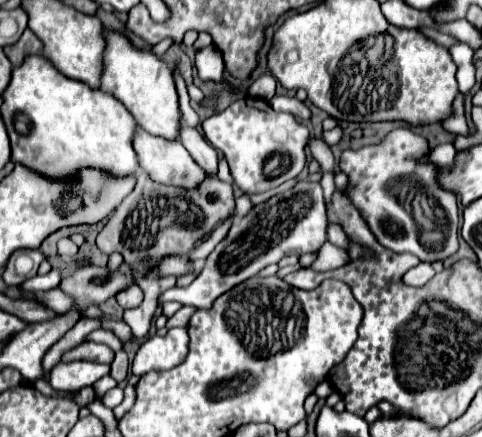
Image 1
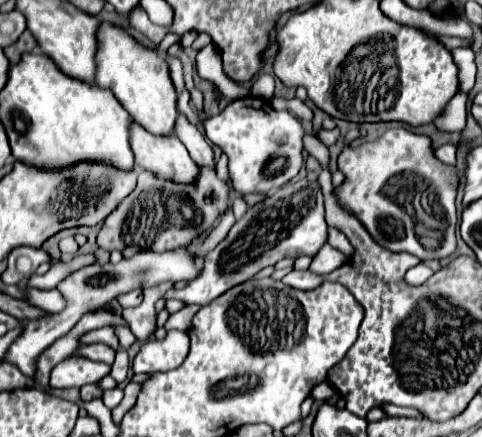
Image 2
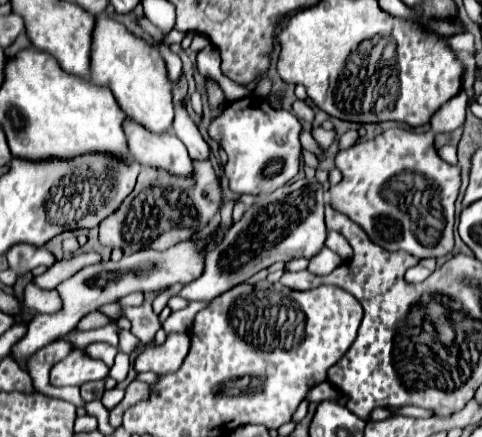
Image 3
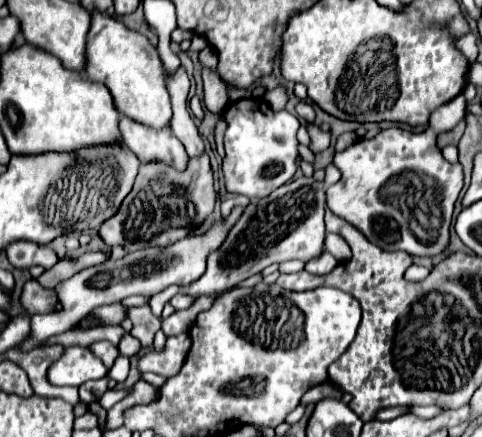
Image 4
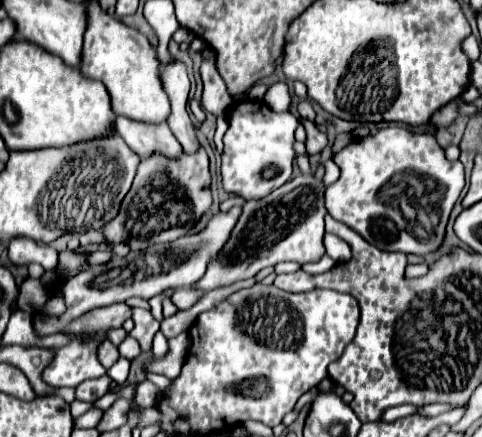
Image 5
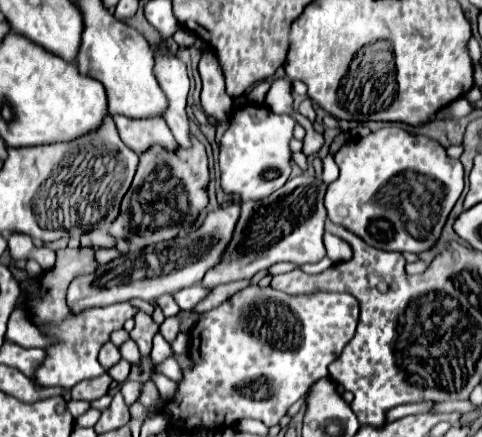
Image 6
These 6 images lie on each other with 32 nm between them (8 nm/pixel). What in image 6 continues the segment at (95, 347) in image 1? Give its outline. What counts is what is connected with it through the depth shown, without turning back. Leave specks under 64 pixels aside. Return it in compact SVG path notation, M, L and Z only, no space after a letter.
M106 342L106 344L102 346L100 354L98 354L98 360L100 360L102 366L108 370L108 368L112 368L112 366L120 360L120 352L118 352L118 348L116 348L112 342Z

